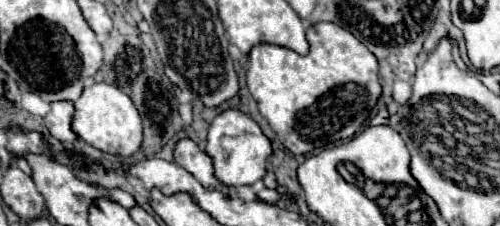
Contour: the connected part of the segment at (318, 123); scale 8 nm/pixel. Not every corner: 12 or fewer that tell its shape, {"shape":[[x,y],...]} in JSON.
{"shape":[[335,23],[305,57],[243,63],[293,155],[351,139],[381,95],[377,59]]}

